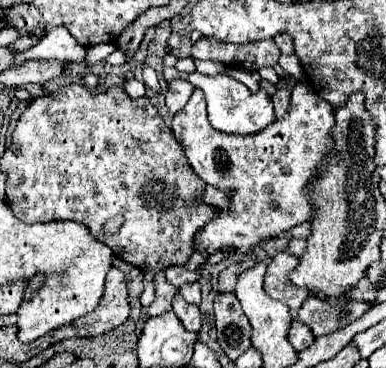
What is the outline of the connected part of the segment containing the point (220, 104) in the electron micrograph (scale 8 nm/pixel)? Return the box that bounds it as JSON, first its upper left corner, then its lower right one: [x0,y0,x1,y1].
[162,67,274,135]

